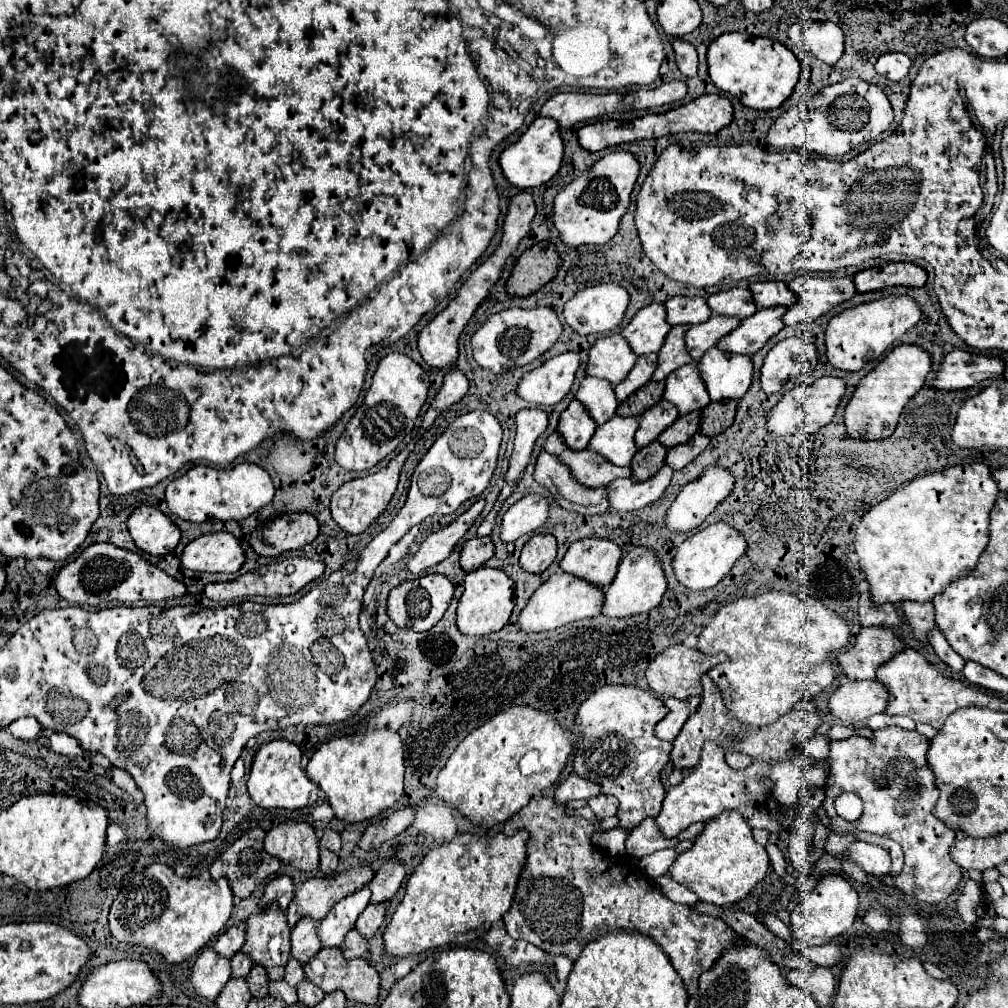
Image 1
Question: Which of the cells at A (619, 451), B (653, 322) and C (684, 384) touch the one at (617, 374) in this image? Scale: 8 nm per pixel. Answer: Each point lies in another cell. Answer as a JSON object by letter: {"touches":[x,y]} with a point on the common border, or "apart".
{"A":"apart","B":{"touches":[628,344]},"C":"apart"}

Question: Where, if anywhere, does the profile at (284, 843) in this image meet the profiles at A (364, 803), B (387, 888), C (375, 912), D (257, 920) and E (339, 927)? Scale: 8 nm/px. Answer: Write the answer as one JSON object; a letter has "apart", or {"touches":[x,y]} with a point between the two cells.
{"A":"apart","B":"apart","C":"apart","D":"apart","E":"apart"}

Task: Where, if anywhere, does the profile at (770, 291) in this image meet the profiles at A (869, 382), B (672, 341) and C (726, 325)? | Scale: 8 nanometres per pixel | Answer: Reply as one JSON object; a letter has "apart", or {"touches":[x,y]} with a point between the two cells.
{"A":"apart","B":"apart","C":"apart"}

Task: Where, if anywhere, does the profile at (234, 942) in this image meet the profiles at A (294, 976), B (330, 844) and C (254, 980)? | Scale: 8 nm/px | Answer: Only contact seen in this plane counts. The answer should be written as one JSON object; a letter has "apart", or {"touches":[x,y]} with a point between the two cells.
{"A":"apart","B":"apart","C":"apart"}

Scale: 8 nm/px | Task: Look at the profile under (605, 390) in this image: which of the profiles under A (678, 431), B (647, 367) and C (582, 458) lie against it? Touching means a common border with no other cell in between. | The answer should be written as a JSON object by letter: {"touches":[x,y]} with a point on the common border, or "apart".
{"A":"apart","B":{"touches":[615,395]},"C":"apart"}

